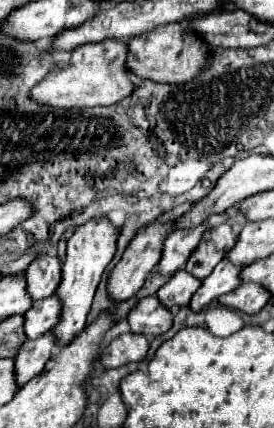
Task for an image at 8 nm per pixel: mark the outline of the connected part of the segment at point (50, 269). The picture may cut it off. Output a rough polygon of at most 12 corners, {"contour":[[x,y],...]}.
{"contour":[[39,255],[27,275],[27,291],[37,301],[61,283],[59,257]]}

